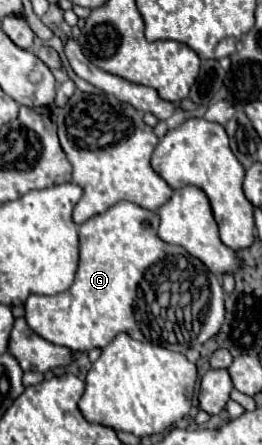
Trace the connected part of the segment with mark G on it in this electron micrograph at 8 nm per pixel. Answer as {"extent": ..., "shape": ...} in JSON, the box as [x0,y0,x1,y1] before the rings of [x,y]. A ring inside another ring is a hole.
{"extent":[24,201,224,353],"shape":[[[120,201],[116,203],[114,207],[110,207],[108,211],[100,213],[100,215],[94,215],[92,219],[88,219],[86,223],[80,225],[80,265],[78,265],[78,273],[76,273],[76,279],[72,283],[72,287],[64,293],[58,293],[58,295],[30,295],[24,303],[24,309],[26,309],[26,321],[30,325],[30,329],[34,333],[38,333],[42,339],[54,343],[54,345],[62,345],[74,353],[88,353],[90,349],[104,349],[118,333],[128,333],[132,339],[138,339],[138,341],[146,341],[146,343],[152,343],[152,345],[160,345],[160,347],[166,347],[170,351],[178,351],[178,353],[186,353],[190,347],[200,347],[202,343],[206,343],[208,339],[212,339],[220,325],[224,323],[224,289],[222,289],[222,283],[220,279],[200,261],[196,259],[194,255],[190,255],[184,247],[178,247],[178,245],[170,245],[170,243],[164,243],[158,235],[156,235],[156,229],[158,229],[158,217],[154,211],[148,211],[148,209],[142,209],[134,203],[128,203],[128,201]]]}

